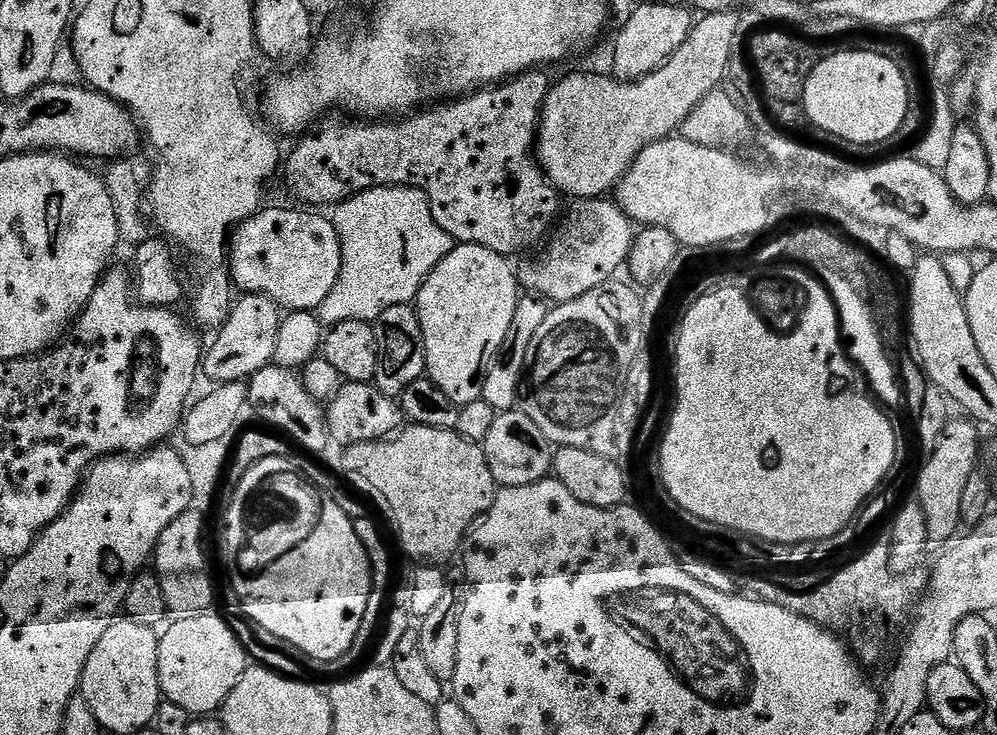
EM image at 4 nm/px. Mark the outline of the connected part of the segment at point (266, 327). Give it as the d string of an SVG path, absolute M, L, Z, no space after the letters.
M241 295L233 303L228 319L220 325L215 336L216 341L209 348L207 345L202 356L203 375L208 375L213 380L211 383L216 386L247 381L254 374L258 374L258 370L273 363L275 342L282 336L282 309L265 296Z

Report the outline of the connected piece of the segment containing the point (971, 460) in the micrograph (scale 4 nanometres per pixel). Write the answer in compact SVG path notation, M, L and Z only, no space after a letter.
M949 419L944 437L927 457L928 461L916 480L916 492L920 495L917 496L918 502L926 514L928 539L933 545L947 545L961 531L962 493L966 490L966 482L970 482L970 478L977 471L976 459L980 456L981 429L971 419L960 419L964 420Z

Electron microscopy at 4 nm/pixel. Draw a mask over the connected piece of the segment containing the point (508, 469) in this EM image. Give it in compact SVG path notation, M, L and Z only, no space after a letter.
M522 410L496 413L494 427L487 432L482 447L486 466L490 466L490 474L500 488L534 486L534 482L542 482L553 475L554 445L538 426L534 426L534 418Z

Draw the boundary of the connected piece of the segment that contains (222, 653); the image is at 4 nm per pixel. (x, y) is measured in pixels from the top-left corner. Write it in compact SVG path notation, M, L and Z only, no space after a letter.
M188 614L176 618L160 636L158 682L163 699L182 706L193 717L204 718L223 709L226 698L250 667L250 657L242 640L220 616Z

